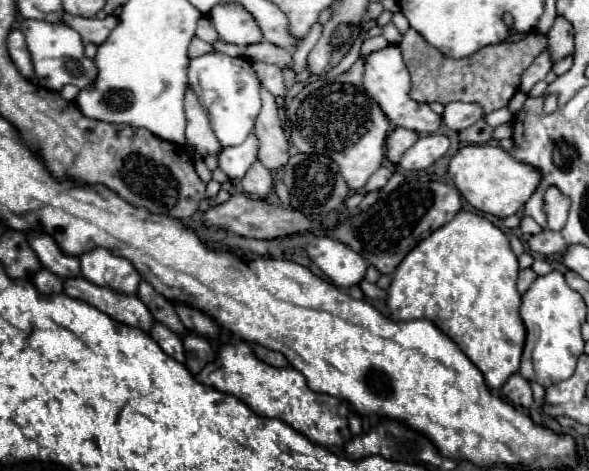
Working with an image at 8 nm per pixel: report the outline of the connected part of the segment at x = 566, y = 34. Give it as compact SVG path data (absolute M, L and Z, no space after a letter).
M563 16L555 18L555 24L549 30L547 38L549 38L549 52L553 60L573 54L573 26Z

